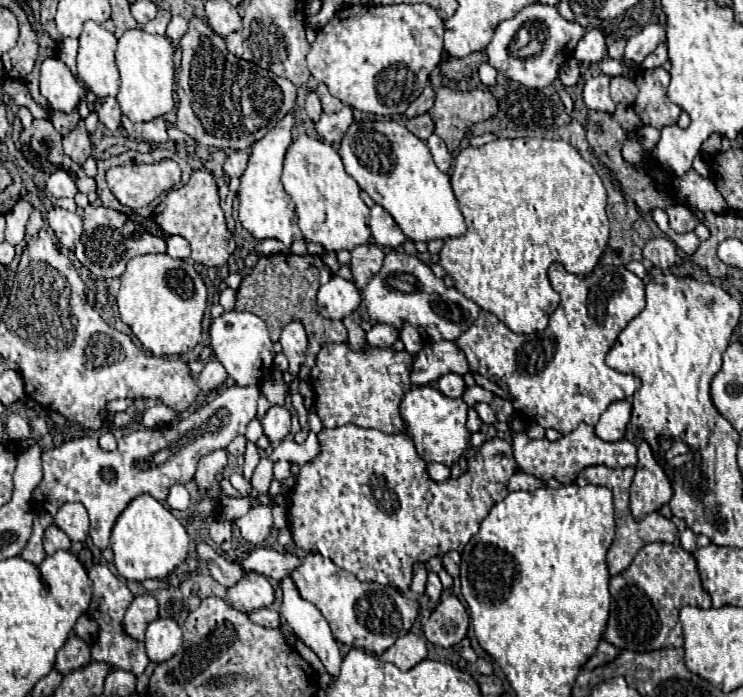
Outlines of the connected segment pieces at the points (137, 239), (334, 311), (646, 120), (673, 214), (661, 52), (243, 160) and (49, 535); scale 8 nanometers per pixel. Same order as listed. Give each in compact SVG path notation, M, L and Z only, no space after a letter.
M92 207L84 209L84 233L82 245L86 259L80 259L86 269L90 269L98 277L120 277L126 269L126 263L136 255L148 253L166 253L166 241L158 235L152 235L146 227L134 223L128 215L108 209L108 207Z
M334 275L326 285L318 289L318 309L322 317L344 319L358 309L362 297L352 281Z
M640 71L636 75L638 97L632 107L640 117L642 125L662 129L666 125L676 125L682 109L666 97L666 83L660 81L656 71Z
M670 205L666 209L666 215L670 219L670 225L676 233L688 233L688 231L694 231L696 225L702 223L702 219L688 207L688 205Z
M660 43L660 45L658 45L642 63L640 63L640 67L642 67L642 69L654 69L654 67L662 67L666 61L668 61L666 45Z
M230 151L228 153L228 159L224 161L224 171L234 177L234 175L242 175L244 169L246 169L246 163L248 163L248 153L246 151Z
M52 523L44 531L44 549L46 549L46 555L54 555L58 549L70 549L70 539L62 529L58 529Z

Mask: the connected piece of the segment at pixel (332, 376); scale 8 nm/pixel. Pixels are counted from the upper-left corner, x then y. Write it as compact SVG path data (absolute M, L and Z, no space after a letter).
M348 343L322 345L309 380L316 393L316 413L322 425L342 427L346 423L354 423L382 433L402 433L404 421L398 407L402 397L410 391L412 361L414 357L404 349L380 349L366 343L362 351L354 351Z

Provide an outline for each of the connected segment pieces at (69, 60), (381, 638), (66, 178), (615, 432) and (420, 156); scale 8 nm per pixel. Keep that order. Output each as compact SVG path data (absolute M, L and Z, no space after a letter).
M63 38L62 39L62 49L60 49L60 53L58 53L58 57L70 67L72 73L74 73L74 77L78 79L78 83L80 83L80 87L84 89L84 91L88 91L88 87L86 87L86 83L83 83L76 71L76 53L78 53L79 41L78 39L73 38Z
M318 553L304 555L302 565L292 573L292 579L302 599L314 603L324 619L330 623L336 641L364 649L368 653L382 653L402 635L406 635L418 617L418 601L406 599L394 587L378 583L362 583L348 571L336 567L330 559Z
M58 169L56 173L52 173L46 187L54 197L74 197L78 193L72 177L64 169Z
M622 399L622 401L614 401L610 403L610 407L602 413L598 425L596 425L596 435L602 441L618 441L624 437L626 425L630 423L630 415L632 415L632 405L630 401Z
M372 119L354 121L340 143L338 155L360 189L394 217L408 239L432 241L466 233L462 211L450 187L450 177L436 167L426 143L412 135L402 123Z

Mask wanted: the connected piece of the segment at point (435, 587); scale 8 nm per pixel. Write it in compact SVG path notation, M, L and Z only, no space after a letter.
M428 573L428 585L426 585L426 595L430 601L438 601L442 593L442 583L436 573Z

